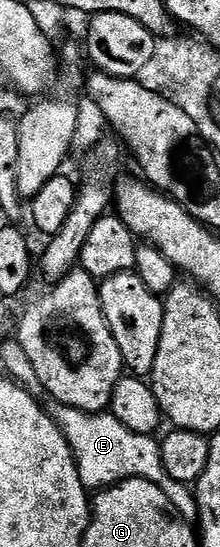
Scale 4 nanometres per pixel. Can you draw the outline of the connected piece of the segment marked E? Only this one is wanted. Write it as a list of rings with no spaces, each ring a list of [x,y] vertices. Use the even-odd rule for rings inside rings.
[[[56,401],[50,404],[47,407],[49,416],[63,433],[77,466],[79,481],[86,489],[113,487],[124,479],[151,481],[151,485],[159,485],[159,489],[163,489],[170,508],[186,524],[196,524],[197,500],[194,492],[186,484],[172,479],[167,469],[163,469],[161,444],[153,435],[131,433],[131,429],[127,429],[127,425],[111,413],[80,411]]]

